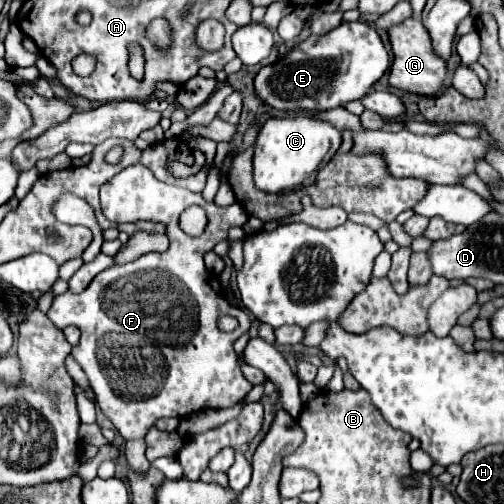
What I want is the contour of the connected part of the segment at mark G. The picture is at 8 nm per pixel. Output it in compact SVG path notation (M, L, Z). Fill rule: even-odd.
M408 18L396 26L390 26L388 38L392 44L392 52L394 52L394 60L392 60L392 68L390 68L390 76L388 76L390 86L404 90L404 92L420 94L420 96L436 96L440 92L444 76L446 76L446 62L440 60L432 52L430 38L428 38L428 32L422 26L422 22L416 18Z

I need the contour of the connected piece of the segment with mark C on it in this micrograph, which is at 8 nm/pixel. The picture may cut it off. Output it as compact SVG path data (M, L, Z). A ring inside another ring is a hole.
M294 114L268 120L256 140L252 156L254 184L268 194L284 194L304 184L318 168L324 167L342 144L342 133L328 122L314 120L310 114Z

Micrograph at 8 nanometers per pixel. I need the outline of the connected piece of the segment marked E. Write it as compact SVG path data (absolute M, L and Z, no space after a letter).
M342 22L322 36L310 36L296 44L286 56L264 66L254 78L256 98L282 112L320 112L346 106L368 94L386 72L390 60L384 42L370 24Z

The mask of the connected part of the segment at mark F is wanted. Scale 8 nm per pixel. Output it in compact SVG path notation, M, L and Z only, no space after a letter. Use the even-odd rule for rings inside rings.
M138 164L124 168L124 170L122 170L120 174L116 174L112 180L108 180L108 182L100 188L100 202L102 202L102 212L104 212L104 216L106 216L108 220L112 220L112 222L114 222L114 220L166 221L167 235L170 241L168 252L164 252L164 254L160 254L160 252L148 252L148 254L142 254L138 260L128 262L128 264L124 264L124 266L112 266L112 268L100 272L98 276L94 276L94 280L88 284L88 288L86 288L84 292L74 294L74 292L66 290L64 294L58 294L58 296L54 298L52 308L50 308L48 318L52 320L52 324L54 324L56 328L76 326L76 328L80 330L82 336L80 336L80 340L78 340L78 346L72 348L72 356L74 356L74 360L80 364L80 368L84 370L84 374L88 376L90 388L94 390L96 402L98 402L98 406L102 408L102 412L112 420L114 428L120 432L120 436L122 436L124 440L136 440L136 438L144 438L146 432L152 428L152 424L154 424L158 418L162 418L162 416L188 416L188 414L194 414L194 412L200 412L200 410L208 410L208 408L230 408L230 406L238 404L240 400L244 400L246 394L252 390L252 384L250 384L250 382L242 376L242 372L240 372L240 358L238 358L238 354L234 352L232 342L234 342L238 336L242 336L244 332L248 332L248 328L250 328L250 318L246 316L246 312L236 310L236 308L232 308L232 306L228 304L228 300L222 296L222 288L220 288L218 278L206 270L204 260L202 260L202 256L204 256L208 250L212 250L218 242L222 242L222 240L228 238L228 230L230 230L230 228L242 226L242 224L248 220L248 214L244 212L244 208L242 208L240 204L232 204L232 206L228 206L228 208L220 208L220 206L216 206L214 202L206 202L206 200L202 198L202 194L194 194L194 192L190 192L190 190L184 190L184 188L178 188L178 186L170 186L170 184L164 184L164 182L156 180L154 174L152 174L146 166L138 166ZM192 204L202 206L202 208L206 210L206 216L208 216L208 224L206 224L204 232L202 232L200 236L196 236L196 238L194 238L194 236L188 236L188 234L180 228L180 222L178 222L178 220L180 220L180 214L182 214L188 206L192 206ZM222 316L232 316L232 318L236 318L236 320L238 320L236 330L232 330L232 332L222 332L222 330L218 328L218 318L222 318Z

